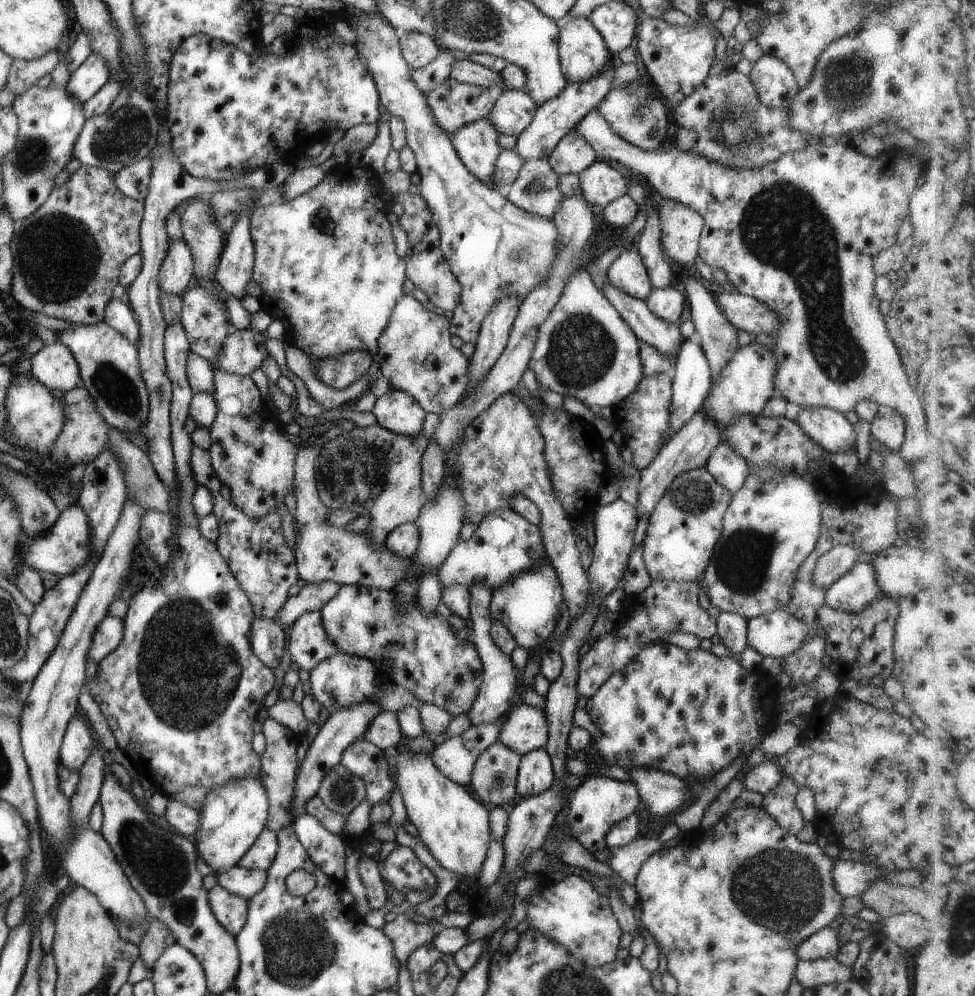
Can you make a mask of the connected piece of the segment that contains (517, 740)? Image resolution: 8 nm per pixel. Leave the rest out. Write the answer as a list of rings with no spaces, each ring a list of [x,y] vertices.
[[[519,703],[502,718],[497,742],[524,756],[546,746],[548,725],[543,710]]]

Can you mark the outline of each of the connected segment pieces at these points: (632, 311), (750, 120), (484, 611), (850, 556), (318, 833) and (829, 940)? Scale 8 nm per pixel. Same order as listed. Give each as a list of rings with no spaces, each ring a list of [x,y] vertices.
[[[608,279],[602,282],[600,292],[621,316],[626,326],[629,326],[638,341],[656,347],[664,354],[676,356],[683,342],[676,324],[656,318],[647,309],[644,300],[622,294],[621,290],[617,290],[608,282]]]
[[[733,69],[726,73],[709,74],[681,102],[673,106],[671,121],[677,126],[691,130],[695,134],[695,144],[689,152],[703,156],[709,161],[720,163],[723,167],[733,169],[751,169],[774,162],[783,154],[805,149],[807,140],[811,138],[807,133],[801,133],[788,127],[790,111],[764,106],[758,98],[749,76],[743,76]]]
[[[480,585],[467,587],[470,593],[470,619],[472,626],[470,642],[474,645],[482,663],[482,684],[479,686],[475,701],[466,713],[472,725],[491,723],[499,719],[510,708],[516,696],[515,668],[510,656],[505,655],[491,639],[489,634],[492,619],[489,615],[491,592]]]
[[[849,543],[837,544],[825,552],[816,563],[812,575],[814,586],[829,587],[857,562],[860,548]]]
[[[299,813],[290,828],[297,841],[305,848],[309,859],[329,877],[344,879],[344,847],[339,835],[329,833],[313,816]]]
[[[825,926],[805,938],[796,948],[796,958],[800,960],[835,957],[840,947],[838,932]]]

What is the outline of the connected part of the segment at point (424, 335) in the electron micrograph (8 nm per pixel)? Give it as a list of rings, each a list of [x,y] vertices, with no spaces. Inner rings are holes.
[[[402,295],[392,309],[377,340],[379,371],[391,389],[409,394],[425,413],[439,415],[449,409],[466,392],[470,360],[451,346],[449,320],[443,315],[429,312],[411,295]]]

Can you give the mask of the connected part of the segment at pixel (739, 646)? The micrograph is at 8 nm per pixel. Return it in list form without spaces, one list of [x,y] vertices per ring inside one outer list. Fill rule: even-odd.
[[[720,611],[716,620],[716,635],[720,638],[720,644],[724,645],[739,662],[739,654],[747,645],[746,619],[731,612]]]

